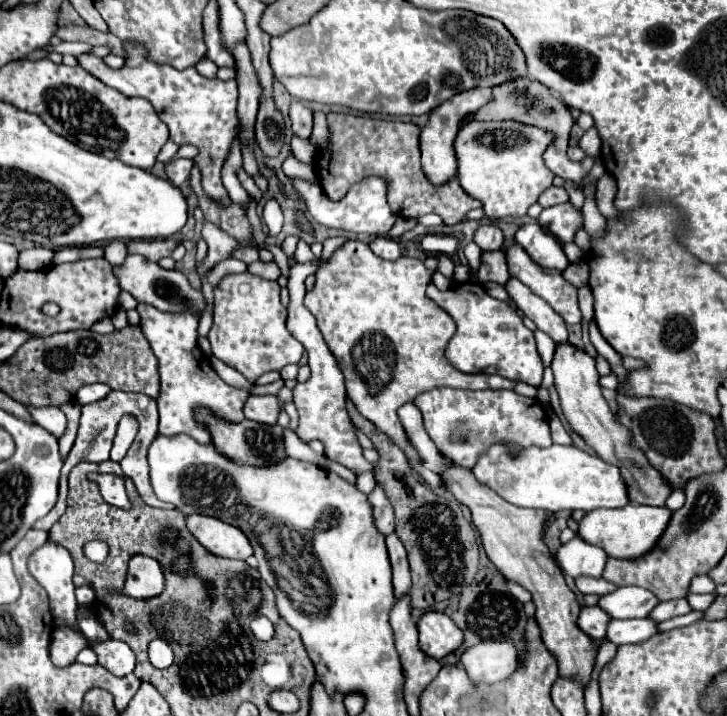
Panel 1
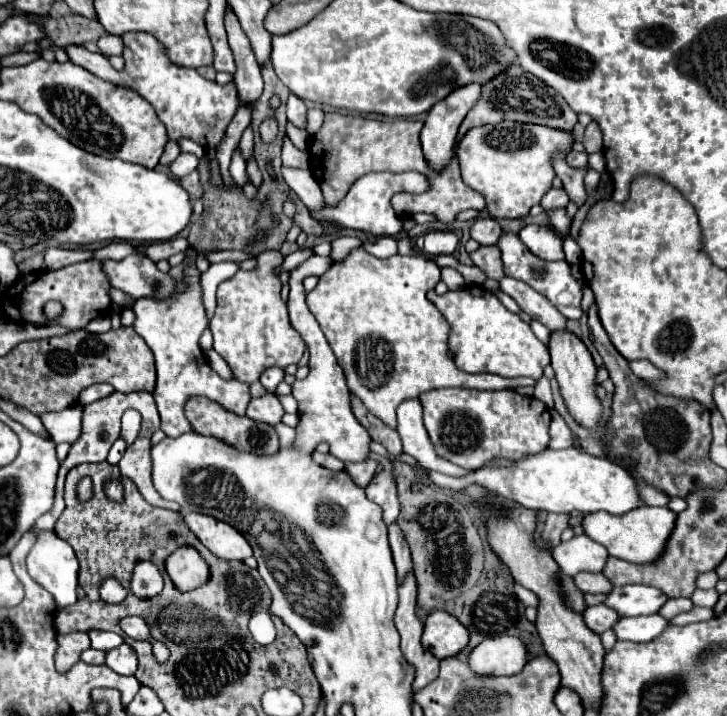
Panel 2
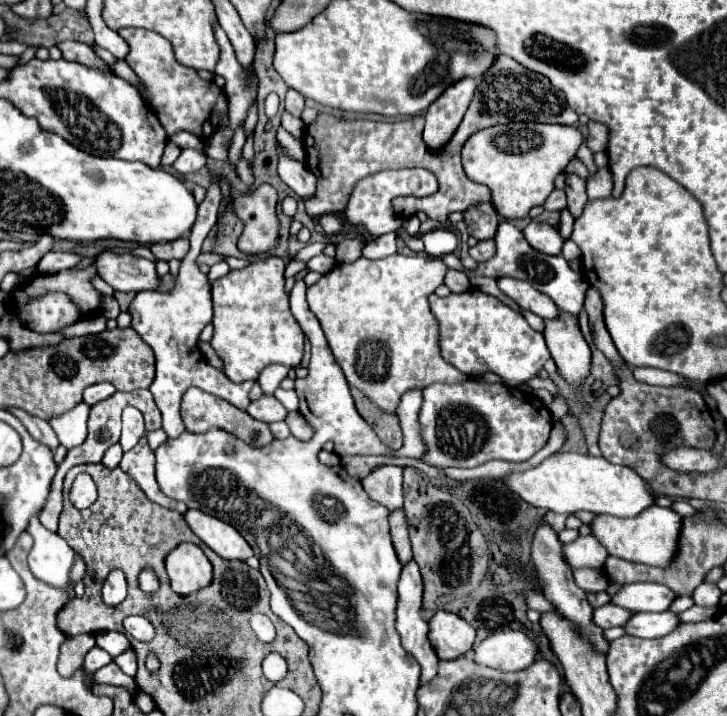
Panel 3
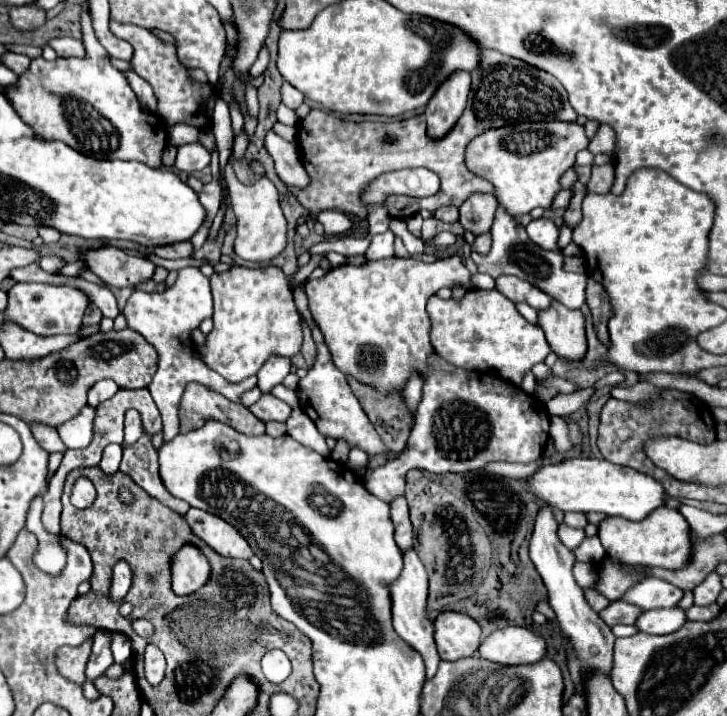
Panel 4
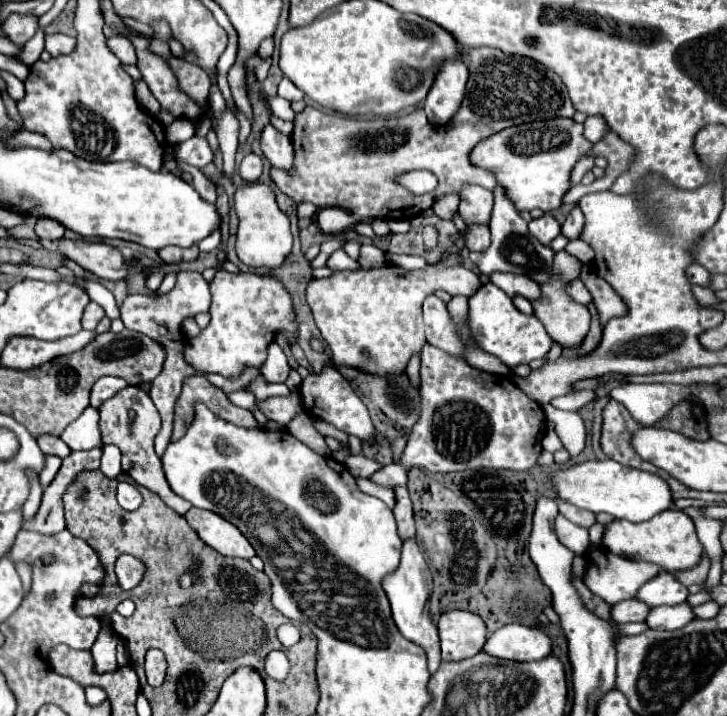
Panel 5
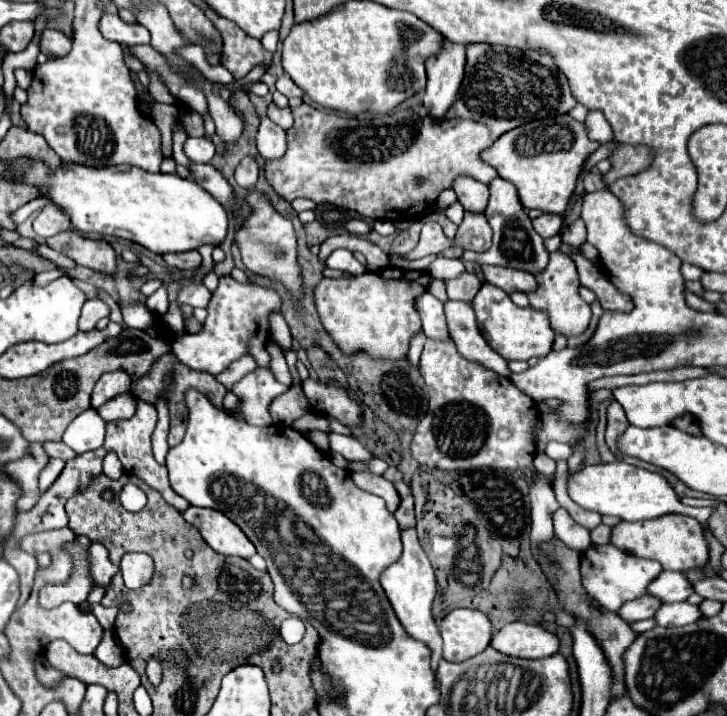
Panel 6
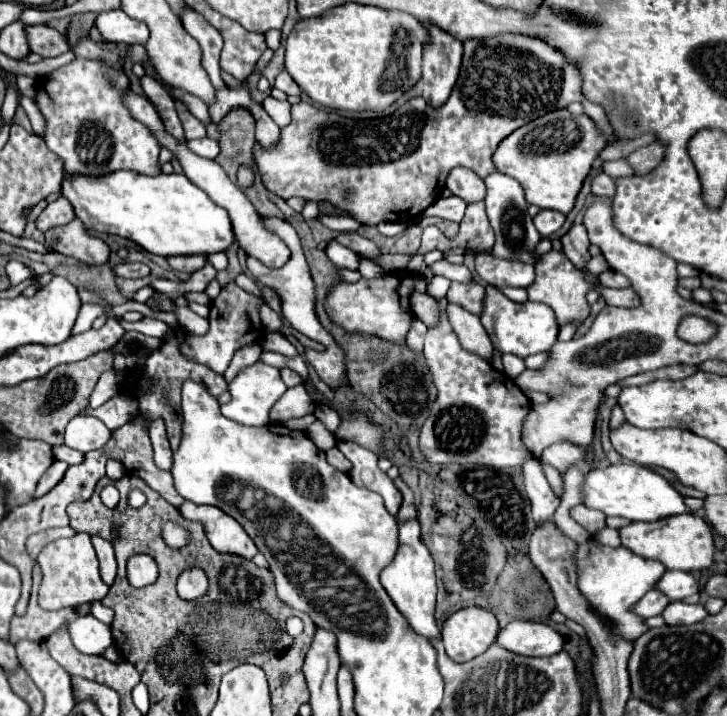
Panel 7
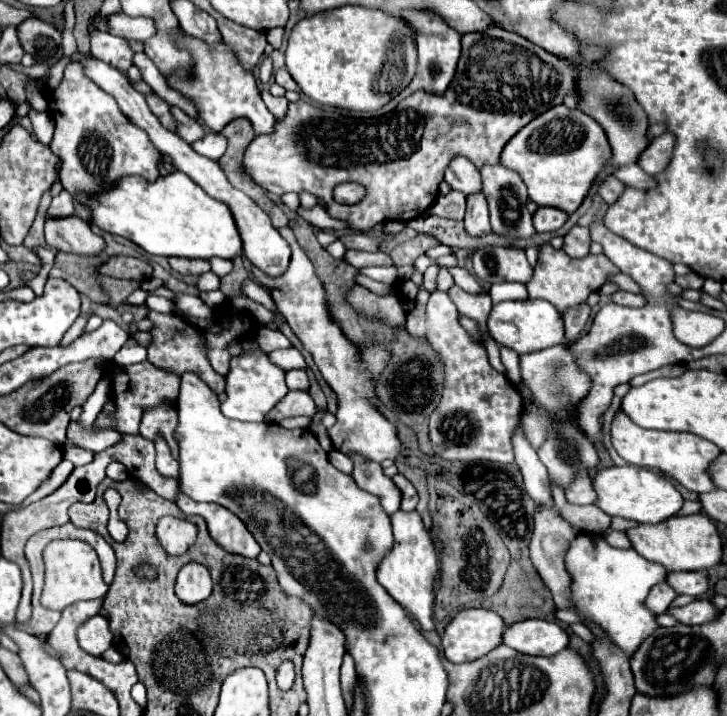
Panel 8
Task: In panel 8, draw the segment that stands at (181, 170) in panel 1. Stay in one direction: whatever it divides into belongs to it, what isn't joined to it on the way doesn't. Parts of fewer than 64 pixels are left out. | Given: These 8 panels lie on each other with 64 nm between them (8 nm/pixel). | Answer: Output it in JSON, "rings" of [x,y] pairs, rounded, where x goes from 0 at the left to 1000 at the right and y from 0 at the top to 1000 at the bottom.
{"rings":[[[289,184],[289,187],[278,190],[275,196],[270,196],[270,198],[264,201],[264,207],[267,207],[272,215],[283,218],[283,221],[300,223],[300,221],[311,212],[311,201],[314,201],[314,198],[311,198],[311,190]]]}

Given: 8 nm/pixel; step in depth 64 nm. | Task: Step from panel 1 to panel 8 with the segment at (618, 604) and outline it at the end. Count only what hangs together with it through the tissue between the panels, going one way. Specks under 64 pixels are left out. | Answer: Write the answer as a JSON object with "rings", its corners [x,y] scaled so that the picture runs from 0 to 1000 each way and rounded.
{"rings":[[[927,799],[919,802],[922,818],[933,824],[933,830],[949,830],[949,832],[966,832],[977,824],[977,807],[971,799]]]}

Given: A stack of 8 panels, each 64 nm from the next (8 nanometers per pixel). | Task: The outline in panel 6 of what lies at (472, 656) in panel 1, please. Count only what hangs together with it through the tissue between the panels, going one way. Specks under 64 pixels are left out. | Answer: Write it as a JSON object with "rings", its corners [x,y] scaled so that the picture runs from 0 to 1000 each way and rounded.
{"rings":[[[702,869],[685,880],[674,897],[677,905],[710,919],[751,919],[768,911],[770,894],[740,872]]]}

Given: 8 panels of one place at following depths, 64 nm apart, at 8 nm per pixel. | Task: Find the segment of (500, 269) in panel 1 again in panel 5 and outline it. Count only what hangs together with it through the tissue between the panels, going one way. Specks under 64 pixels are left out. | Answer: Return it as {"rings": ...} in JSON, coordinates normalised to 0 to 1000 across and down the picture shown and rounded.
{"rings":[[[644,313],[641,324],[630,324],[646,352],[666,352],[674,344],[674,321],[669,313]]]}

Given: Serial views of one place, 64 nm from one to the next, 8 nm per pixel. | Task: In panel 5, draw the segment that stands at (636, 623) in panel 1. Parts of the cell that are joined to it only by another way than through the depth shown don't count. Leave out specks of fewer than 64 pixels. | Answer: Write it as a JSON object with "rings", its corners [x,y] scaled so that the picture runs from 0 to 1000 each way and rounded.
{"rings":[[[938,841],[927,846],[897,849],[894,863],[889,863],[889,872],[900,880],[930,880],[930,877],[941,877],[955,863],[957,860],[952,855],[952,846],[946,841]]]}

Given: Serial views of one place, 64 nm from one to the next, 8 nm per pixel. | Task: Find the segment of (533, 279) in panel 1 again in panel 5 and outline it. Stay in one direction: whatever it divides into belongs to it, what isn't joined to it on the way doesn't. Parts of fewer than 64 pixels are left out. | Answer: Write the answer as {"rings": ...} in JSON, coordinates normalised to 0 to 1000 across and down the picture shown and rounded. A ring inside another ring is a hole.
{"rings":[[[691,260],[680,263],[680,291],[677,291],[671,316],[674,316],[674,324],[677,324],[674,346],[669,352],[646,353],[646,363],[660,374],[663,383],[677,383],[680,377],[710,380],[710,383],[721,383],[726,388],[735,388],[735,394],[740,394],[740,397],[746,397],[757,388],[762,352],[729,327],[726,310],[715,302],[715,296],[710,293],[710,288],[704,285],[704,279],[699,277],[699,271]],[[798,388],[790,391],[790,394],[784,394],[781,411],[784,411],[792,422],[801,422],[801,425],[812,425],[812,422],[814,422],[814,411],[806,405],[806,399],[801,397]]]}

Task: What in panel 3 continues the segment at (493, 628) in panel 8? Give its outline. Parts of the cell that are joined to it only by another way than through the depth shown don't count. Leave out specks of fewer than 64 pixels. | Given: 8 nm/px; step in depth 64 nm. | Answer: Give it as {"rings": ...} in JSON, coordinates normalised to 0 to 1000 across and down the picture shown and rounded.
{"rings":[[[600,855],[591,866],[591,897],[605,922],[624,922],[649,908],[655,880],[622,855]]]}

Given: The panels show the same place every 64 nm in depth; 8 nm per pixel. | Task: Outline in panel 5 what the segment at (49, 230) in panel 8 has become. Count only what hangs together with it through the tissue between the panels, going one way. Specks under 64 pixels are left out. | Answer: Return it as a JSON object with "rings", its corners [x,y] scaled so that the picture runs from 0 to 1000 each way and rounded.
{"rings":[[[56,334],[55,339],[61,346],[72,352],[83,352],[91,360],[110,369],[116,377],[129,380],[132,385],[143,391],[171,391],[176,383],[176,372],[171,358],[162,346],[149,344],[143,338],[118,338],[118,335],[83,335]]]}

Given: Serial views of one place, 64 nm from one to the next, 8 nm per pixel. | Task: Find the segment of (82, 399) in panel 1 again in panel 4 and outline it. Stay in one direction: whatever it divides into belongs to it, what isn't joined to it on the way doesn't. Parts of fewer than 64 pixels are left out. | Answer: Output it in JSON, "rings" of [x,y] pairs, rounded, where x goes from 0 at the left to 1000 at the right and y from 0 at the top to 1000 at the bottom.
{"rings":[[[151,528],[138,531],[138,534],[132,534],[132,536],[124,542],[124,547],[121,547],[121,564],[132,570],[138,561],[154,556],[160,547],[162,547],[162,536],[160,536],[160,534],[154,534]]]}

